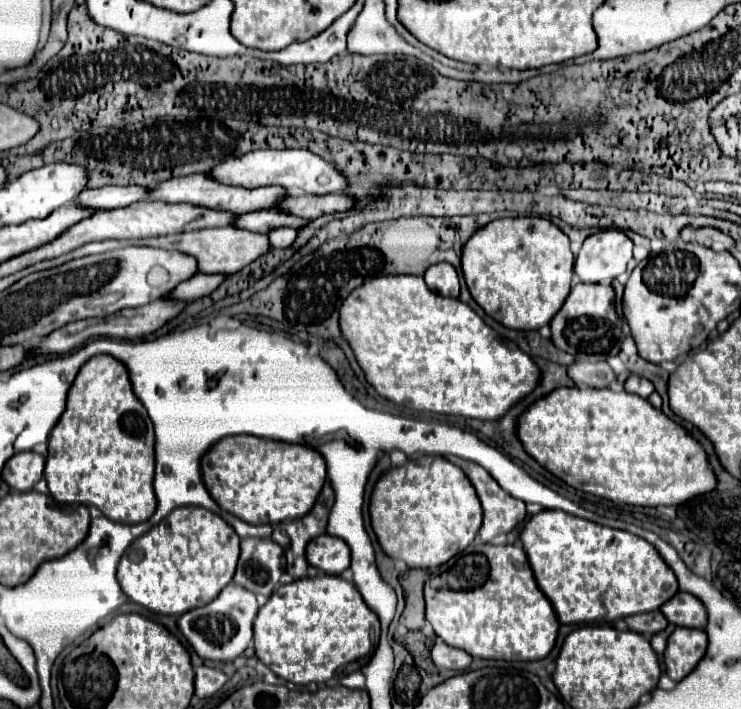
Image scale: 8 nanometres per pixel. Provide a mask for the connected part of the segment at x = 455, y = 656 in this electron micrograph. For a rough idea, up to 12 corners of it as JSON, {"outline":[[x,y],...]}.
{"outline":[[436,641],[430,655],[434,665],[466,669],[472,657],[466,651]]}

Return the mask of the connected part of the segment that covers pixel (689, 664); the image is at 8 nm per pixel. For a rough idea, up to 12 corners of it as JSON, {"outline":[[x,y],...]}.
{"outline":[[676,627],[664,651],[668,677],[684,679],[704,657],[706,631]]}

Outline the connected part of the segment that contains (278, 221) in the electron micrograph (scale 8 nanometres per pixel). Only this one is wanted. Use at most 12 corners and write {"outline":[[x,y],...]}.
{"outline":[[250,211],[234,227],[268,233],[272,227],[302,227],[308,221],[278,211]]}

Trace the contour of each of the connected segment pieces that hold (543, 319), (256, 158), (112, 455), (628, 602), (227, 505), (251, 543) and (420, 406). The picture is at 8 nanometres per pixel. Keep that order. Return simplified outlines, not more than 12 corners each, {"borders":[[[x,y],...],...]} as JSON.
{"borders":[[[504,217],[462,247],[472,299],[540,329],[570,293],[568,237]],[[304,149],[230,157],[208,177],[288,193],[340,193],[346,179]],[[82,365],[50,433],[58,503],[136,525],[154,429],[126,367]],[[558,509],[520,541],[560,623],[678,593],[658,551]],[[220,439],[210,497],[252,525],[306,515],[326,481],[316,449]],[[248,537],[234,583],[270,597],[284,573],[284,549]],[[422,275],[340,305],[376,393],[500,419],[536,363]]]}

